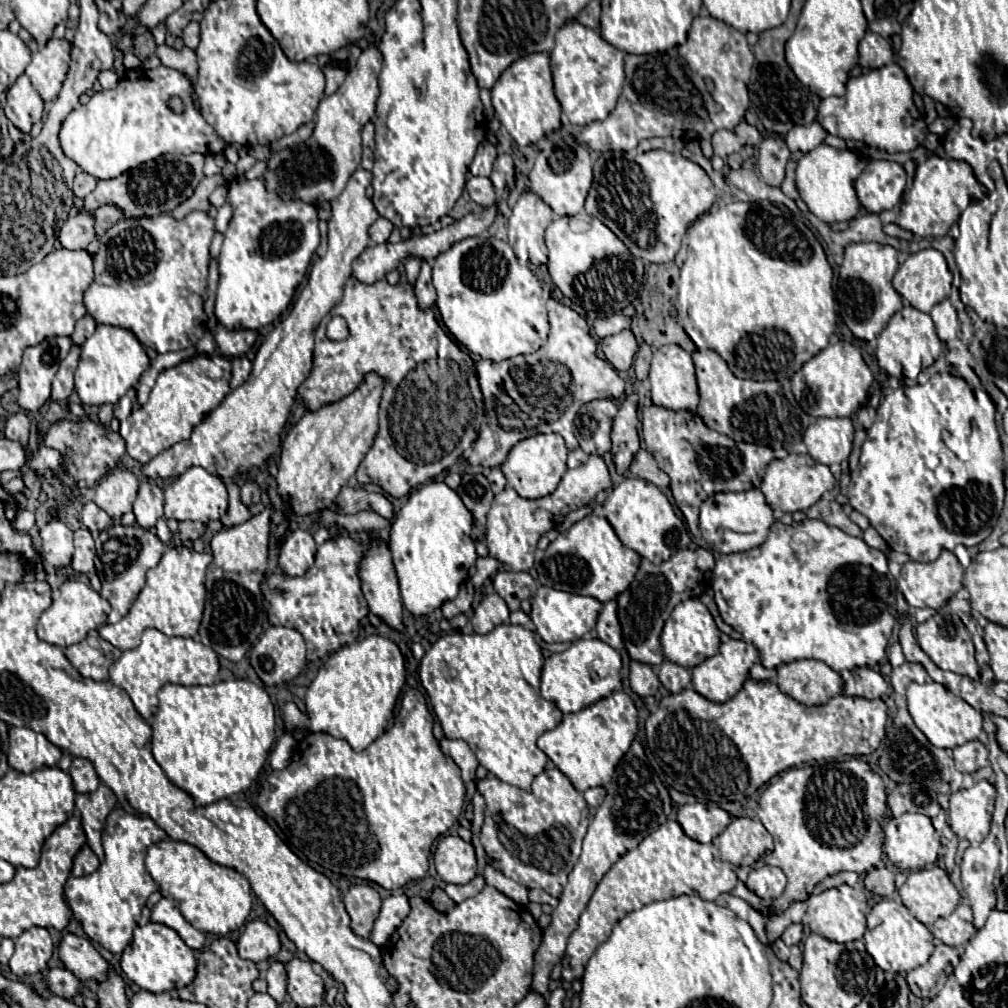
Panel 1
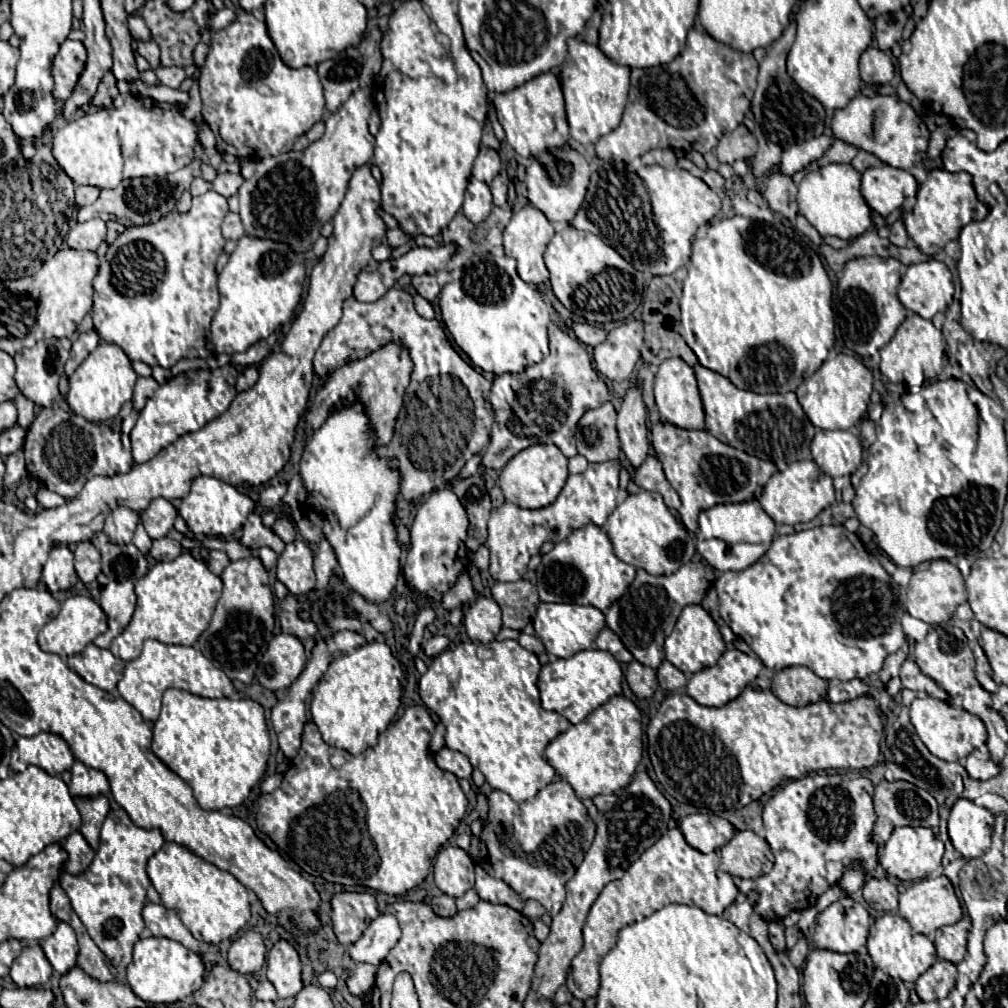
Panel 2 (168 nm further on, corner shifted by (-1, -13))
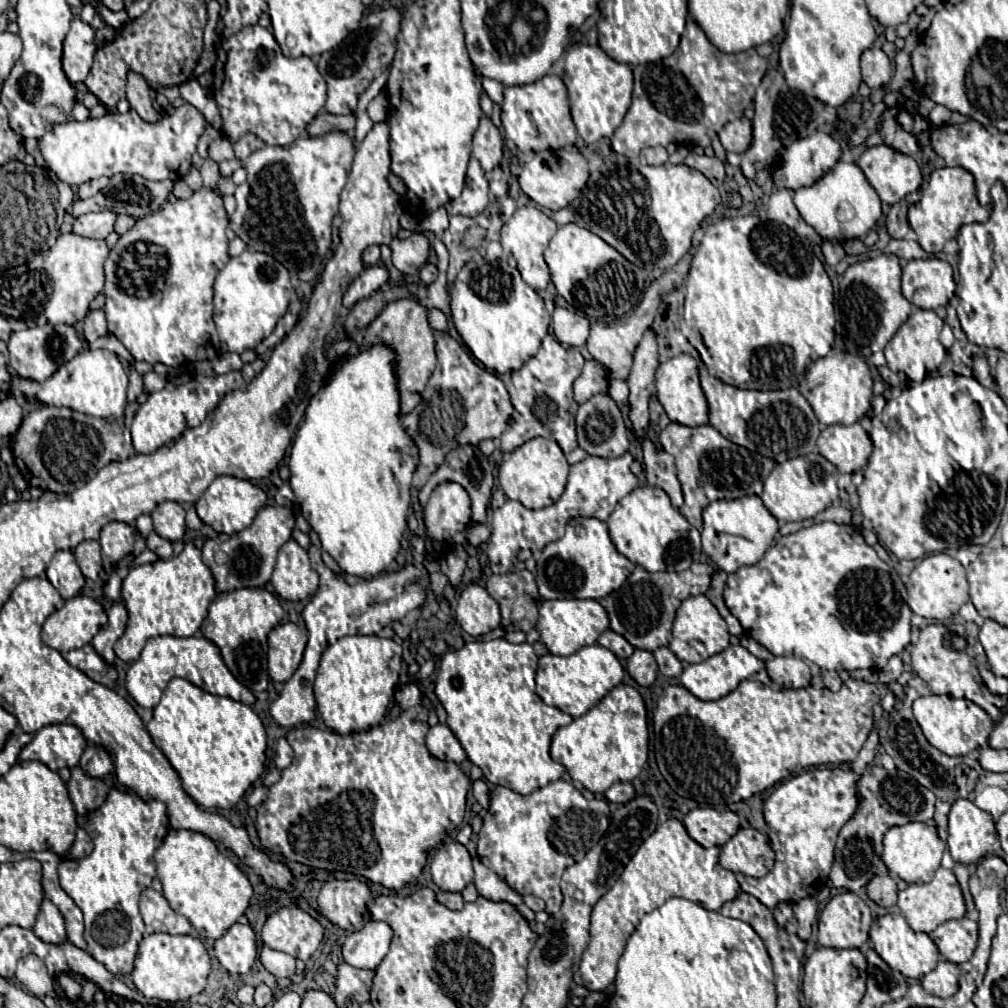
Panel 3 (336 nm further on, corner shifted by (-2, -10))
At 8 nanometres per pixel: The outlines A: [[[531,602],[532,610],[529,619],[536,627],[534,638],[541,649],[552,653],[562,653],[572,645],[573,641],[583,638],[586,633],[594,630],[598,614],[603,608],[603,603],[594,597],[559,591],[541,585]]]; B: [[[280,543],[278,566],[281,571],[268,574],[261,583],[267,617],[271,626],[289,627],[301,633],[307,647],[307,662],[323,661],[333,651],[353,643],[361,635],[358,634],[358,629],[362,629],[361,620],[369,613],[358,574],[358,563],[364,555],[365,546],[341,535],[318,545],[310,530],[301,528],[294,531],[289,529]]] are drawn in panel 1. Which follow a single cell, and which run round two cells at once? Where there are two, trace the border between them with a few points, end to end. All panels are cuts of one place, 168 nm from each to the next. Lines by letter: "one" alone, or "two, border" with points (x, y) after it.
A: two, border (535, 633), (547, 643), (565, 642), (567, 640), (571, 642)
B: two, border (318, 545), (313, 564), (302, 575), (289, 576), (280, 571)

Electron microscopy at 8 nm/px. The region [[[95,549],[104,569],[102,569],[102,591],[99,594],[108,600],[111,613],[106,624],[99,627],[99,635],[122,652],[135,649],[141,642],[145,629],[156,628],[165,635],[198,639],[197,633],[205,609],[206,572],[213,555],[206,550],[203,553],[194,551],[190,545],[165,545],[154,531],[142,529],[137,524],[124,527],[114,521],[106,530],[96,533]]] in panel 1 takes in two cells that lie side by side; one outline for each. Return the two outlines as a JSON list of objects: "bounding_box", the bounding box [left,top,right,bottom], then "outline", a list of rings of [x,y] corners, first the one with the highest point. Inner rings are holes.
[{"bounding_box":[95,521,166,624],"outline":[[[114,521],[106,530],[96,533],[95,549],[104,565],[102,577],[99,578],[102,579],[102,591],[99,594],[111,605],[106,624],[117,623],[127,615],[145,585],[148,569],[158,565],[165,548],[166,545],[158,539],[154,531],[142,529],[137,524],[124,527],[119,521]]]},{"bounding_box":[99,543,213,652],"outline":[[[181,543],[179,546],[166,545],[165,552],[160,558],[160,562],[156,567],[148,569],[145,577],[145,585],[140,590],[138,598],[130,607],[127,615],[122,620],[118,620],[114,624],[104,624],[99,627],[99,635],[106,641],[109,641],[114,647],[121,649],[122,652],[135,649],[141,642],[141,635],[145,629],[156,628],[165,635],[172,637],[186,637],[198,639],[197,633],[202,620],[203,611],[205,609],[206,592],[206,572],[210,563],[212,563],[213,555],[206,550],[203,553],[194,551],[190,545]]]}]

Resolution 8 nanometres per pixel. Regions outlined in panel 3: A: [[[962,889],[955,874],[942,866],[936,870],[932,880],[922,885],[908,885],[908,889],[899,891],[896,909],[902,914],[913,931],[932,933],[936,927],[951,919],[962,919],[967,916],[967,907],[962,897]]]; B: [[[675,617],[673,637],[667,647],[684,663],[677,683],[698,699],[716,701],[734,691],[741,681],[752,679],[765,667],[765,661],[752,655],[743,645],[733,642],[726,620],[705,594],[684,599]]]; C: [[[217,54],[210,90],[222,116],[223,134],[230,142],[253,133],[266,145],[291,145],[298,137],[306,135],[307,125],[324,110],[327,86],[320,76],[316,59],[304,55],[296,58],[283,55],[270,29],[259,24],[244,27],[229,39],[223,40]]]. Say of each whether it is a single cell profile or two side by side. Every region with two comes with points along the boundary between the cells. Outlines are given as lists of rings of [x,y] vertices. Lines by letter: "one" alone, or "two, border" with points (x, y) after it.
A: one
B: two, border (733, 642), (700, 662), (684, 665)
C: one

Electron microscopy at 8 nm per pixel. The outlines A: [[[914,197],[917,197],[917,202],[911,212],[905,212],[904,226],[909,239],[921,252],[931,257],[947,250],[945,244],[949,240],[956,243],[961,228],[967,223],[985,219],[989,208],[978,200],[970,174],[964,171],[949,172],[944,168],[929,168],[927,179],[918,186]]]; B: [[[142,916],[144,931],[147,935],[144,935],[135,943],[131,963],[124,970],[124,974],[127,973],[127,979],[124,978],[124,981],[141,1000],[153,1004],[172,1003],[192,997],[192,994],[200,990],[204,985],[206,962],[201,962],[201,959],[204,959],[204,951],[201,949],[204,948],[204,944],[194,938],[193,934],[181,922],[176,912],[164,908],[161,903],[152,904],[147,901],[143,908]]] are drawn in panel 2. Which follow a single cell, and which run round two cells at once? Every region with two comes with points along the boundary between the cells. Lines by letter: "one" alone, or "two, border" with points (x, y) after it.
A: one
B: two, border (146, 935), (174, 939), (202, 955)

